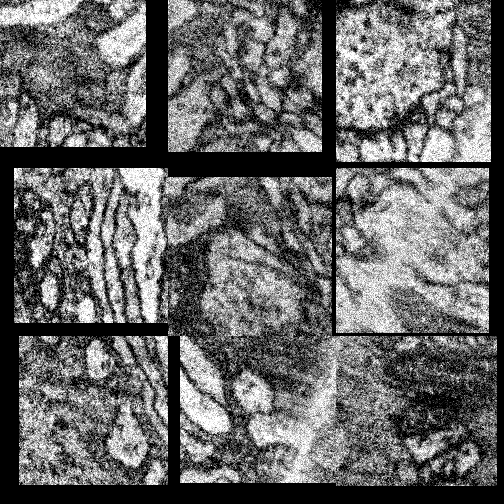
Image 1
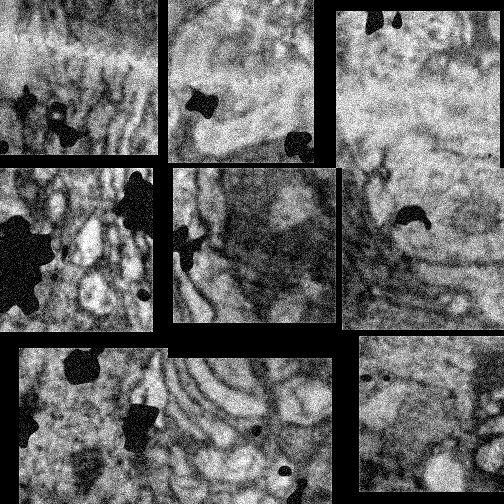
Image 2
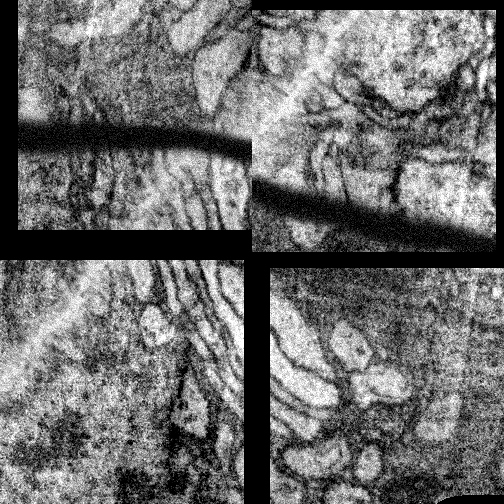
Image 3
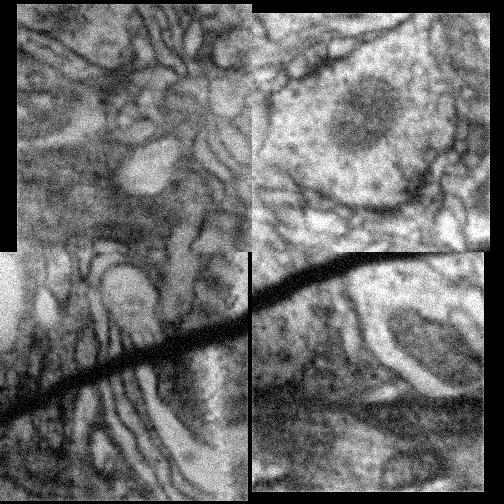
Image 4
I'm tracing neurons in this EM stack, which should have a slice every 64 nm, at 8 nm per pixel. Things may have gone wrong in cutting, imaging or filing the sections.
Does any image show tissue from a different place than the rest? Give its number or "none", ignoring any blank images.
none

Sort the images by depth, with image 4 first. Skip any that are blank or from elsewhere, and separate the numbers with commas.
4, 1, 3, 2

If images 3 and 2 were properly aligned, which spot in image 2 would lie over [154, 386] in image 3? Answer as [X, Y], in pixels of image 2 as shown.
[119, 372]

